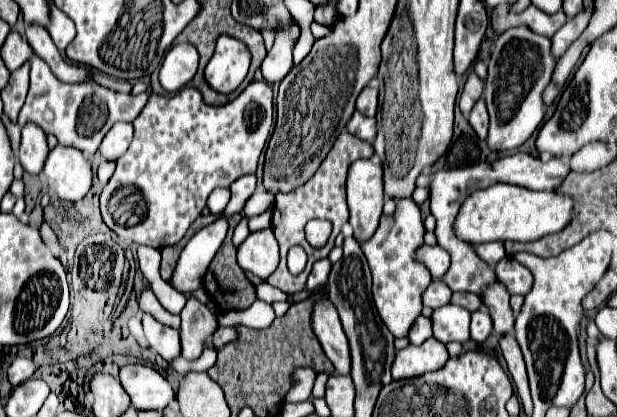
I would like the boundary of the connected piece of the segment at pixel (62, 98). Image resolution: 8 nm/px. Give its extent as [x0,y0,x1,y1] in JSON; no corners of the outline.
[18,58,148,156]

